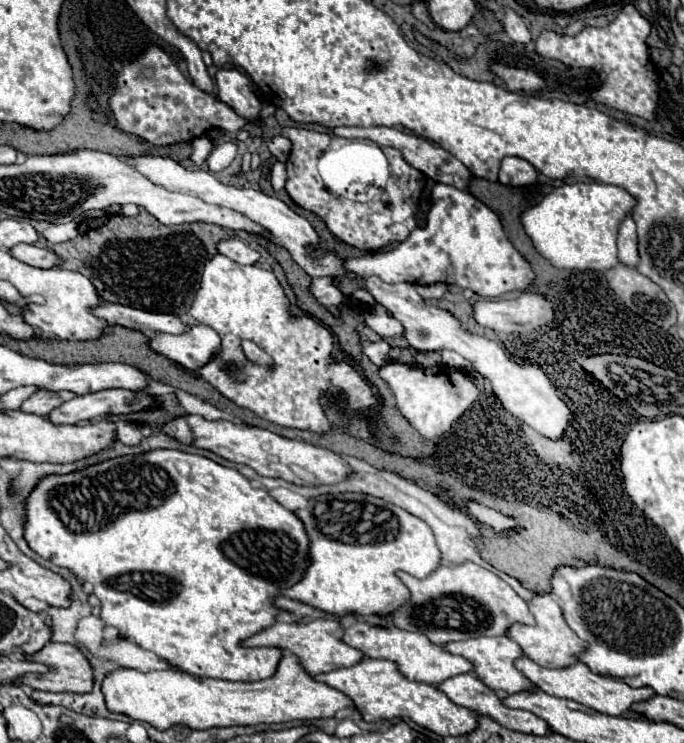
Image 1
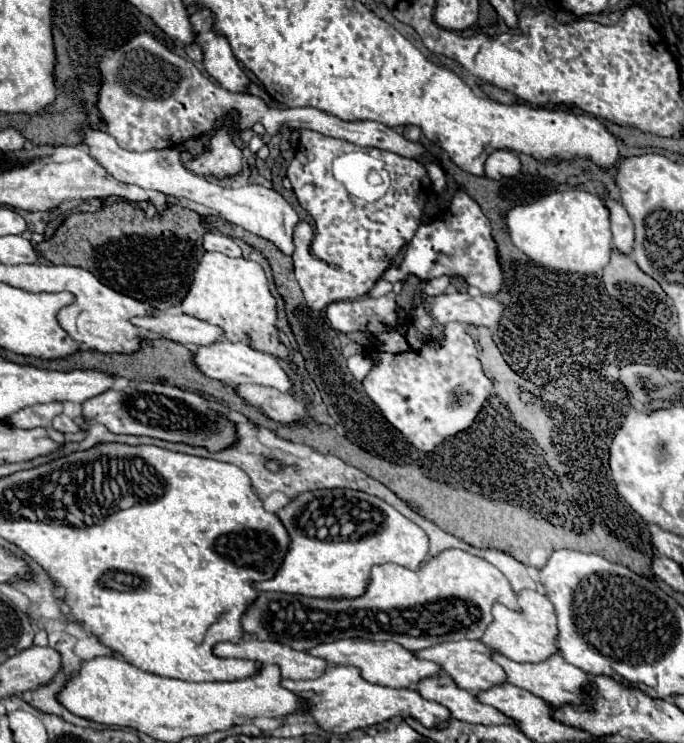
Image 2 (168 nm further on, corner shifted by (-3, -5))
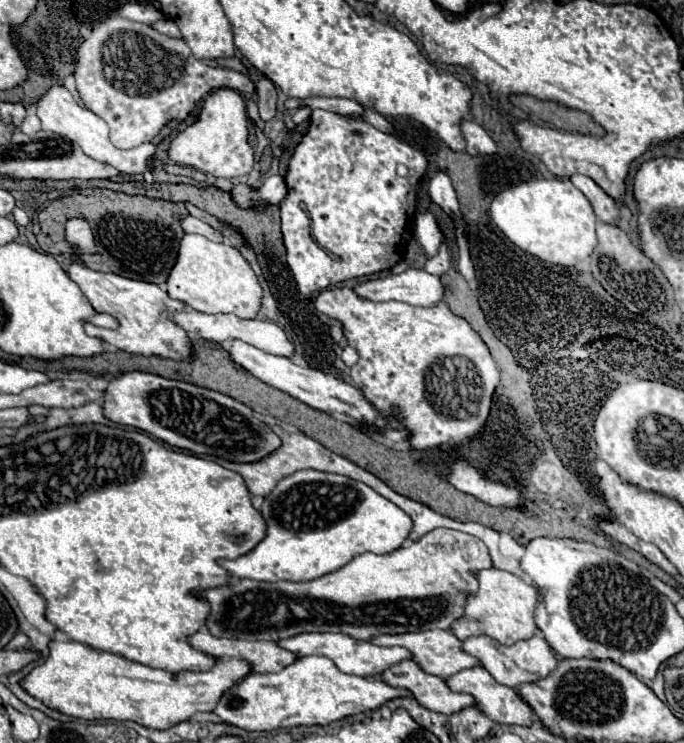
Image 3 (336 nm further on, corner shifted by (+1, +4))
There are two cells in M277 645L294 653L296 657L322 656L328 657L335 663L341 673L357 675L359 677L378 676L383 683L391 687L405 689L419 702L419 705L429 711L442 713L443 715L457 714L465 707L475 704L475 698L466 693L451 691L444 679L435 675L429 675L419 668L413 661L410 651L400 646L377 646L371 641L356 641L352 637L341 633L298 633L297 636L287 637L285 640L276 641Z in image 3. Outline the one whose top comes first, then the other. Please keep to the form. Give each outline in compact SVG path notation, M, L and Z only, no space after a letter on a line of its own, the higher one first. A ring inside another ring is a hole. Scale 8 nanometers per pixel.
M298 633L297 636L287 637L285 640L276 641L277 645L294 653L296 657L322 656L328 657L335 663L341 673L357 675L359 677L375 677L381 675L385 669L394 663L410 659L411 653L405 647L377 646L371 641L356 641L352 637L341 633Z
M411 658L394 663L378 678L391 687L409 691L419 705L443 715L457 714L475 704L472 695L451 691L444 679L425 673Z

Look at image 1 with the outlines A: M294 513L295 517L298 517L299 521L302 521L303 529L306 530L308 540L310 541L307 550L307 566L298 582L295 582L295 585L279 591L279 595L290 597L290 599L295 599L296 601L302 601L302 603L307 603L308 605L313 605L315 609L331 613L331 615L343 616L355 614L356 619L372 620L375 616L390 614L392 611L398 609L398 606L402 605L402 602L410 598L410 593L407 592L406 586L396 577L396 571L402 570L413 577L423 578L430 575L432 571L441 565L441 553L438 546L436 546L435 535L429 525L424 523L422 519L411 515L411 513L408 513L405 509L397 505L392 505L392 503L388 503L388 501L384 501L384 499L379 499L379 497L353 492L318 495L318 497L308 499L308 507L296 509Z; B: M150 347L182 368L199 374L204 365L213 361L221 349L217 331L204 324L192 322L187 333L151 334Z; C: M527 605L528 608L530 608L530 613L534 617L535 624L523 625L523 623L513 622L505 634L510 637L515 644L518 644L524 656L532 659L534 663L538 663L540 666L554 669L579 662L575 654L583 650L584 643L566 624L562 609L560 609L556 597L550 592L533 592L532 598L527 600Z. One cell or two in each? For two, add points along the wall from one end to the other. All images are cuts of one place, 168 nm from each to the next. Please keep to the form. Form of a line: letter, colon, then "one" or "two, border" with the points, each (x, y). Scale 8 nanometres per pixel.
A: one
B: one
C: one

